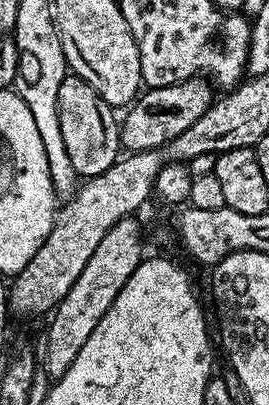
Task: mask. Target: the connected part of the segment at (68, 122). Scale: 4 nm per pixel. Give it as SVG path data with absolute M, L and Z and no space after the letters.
M67 74L59 86L59 126L63 130L63 143L67 145L67 155L71 157L71 166L75 166L78 177L88 178L95 174L103 174L119 158L122 151L121 129L119 120L114 109L109 107L107 102L87 83L82 76L76 74Z

